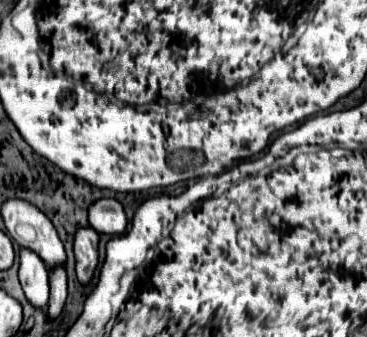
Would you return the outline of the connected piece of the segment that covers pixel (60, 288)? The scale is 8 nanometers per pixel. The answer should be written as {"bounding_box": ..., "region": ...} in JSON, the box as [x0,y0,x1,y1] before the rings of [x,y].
{"bounding_box":[46,268,66,320],"region":[[[56,268],[54,272],[50,272],[50,302],[46,308],[46,316],[48,320],[56,320],[64,308],[66,302],[66,272],[64,268]]]}

